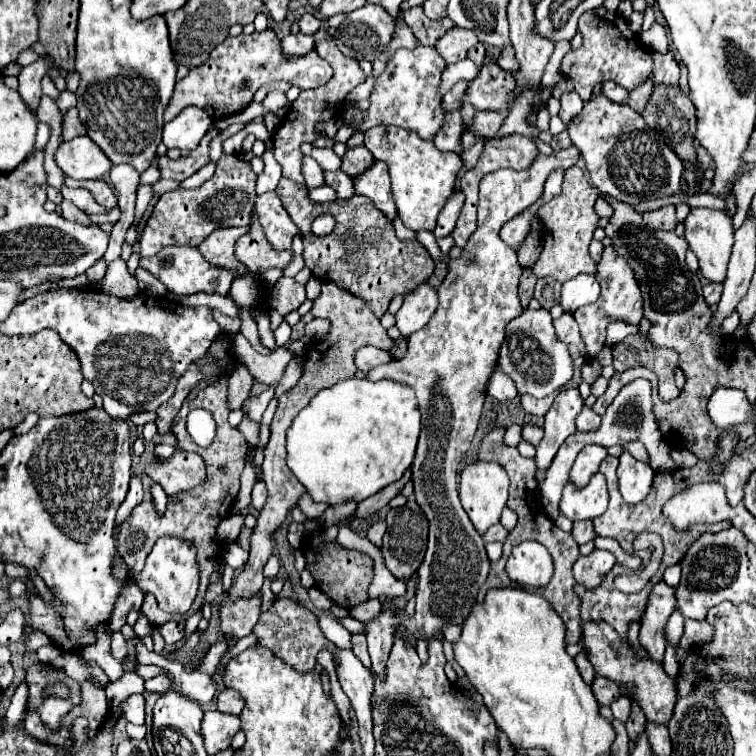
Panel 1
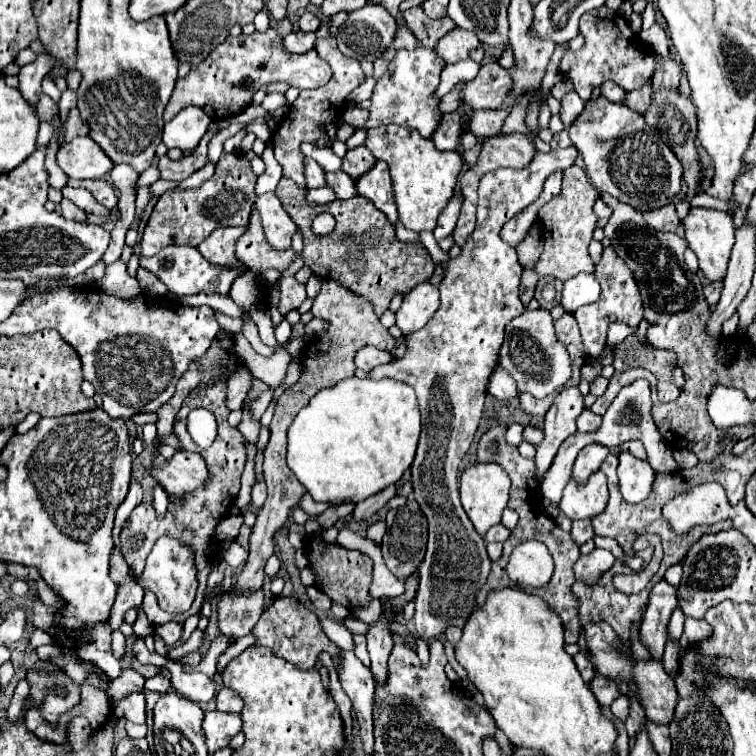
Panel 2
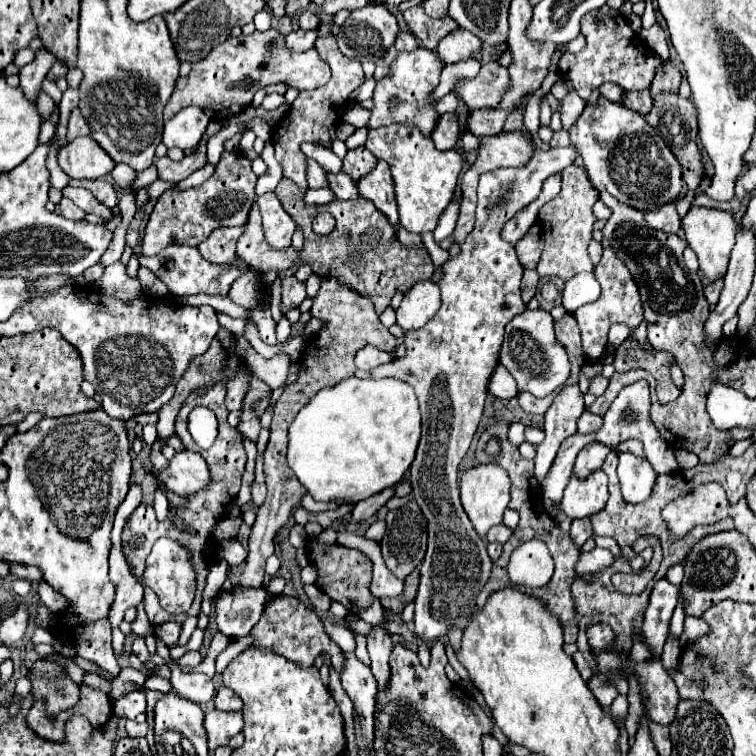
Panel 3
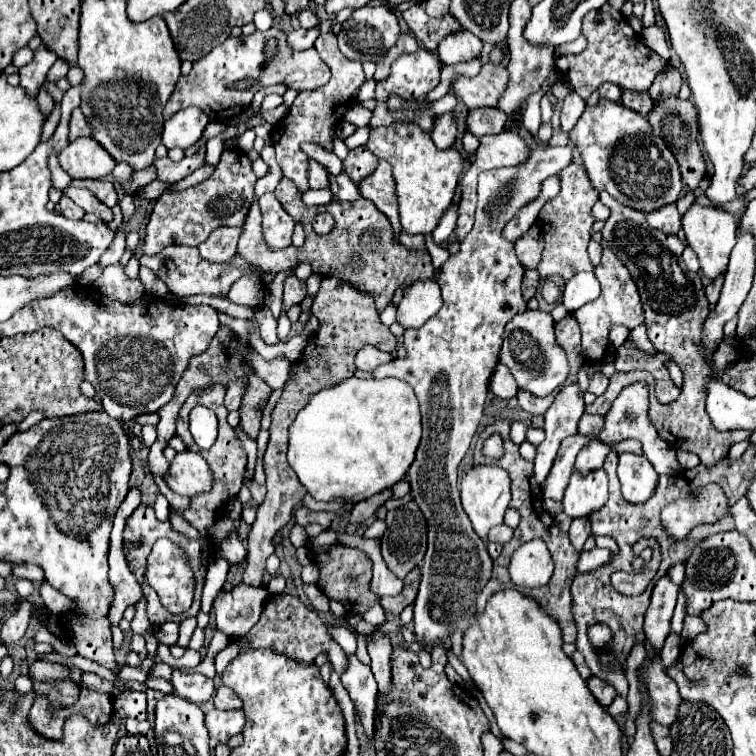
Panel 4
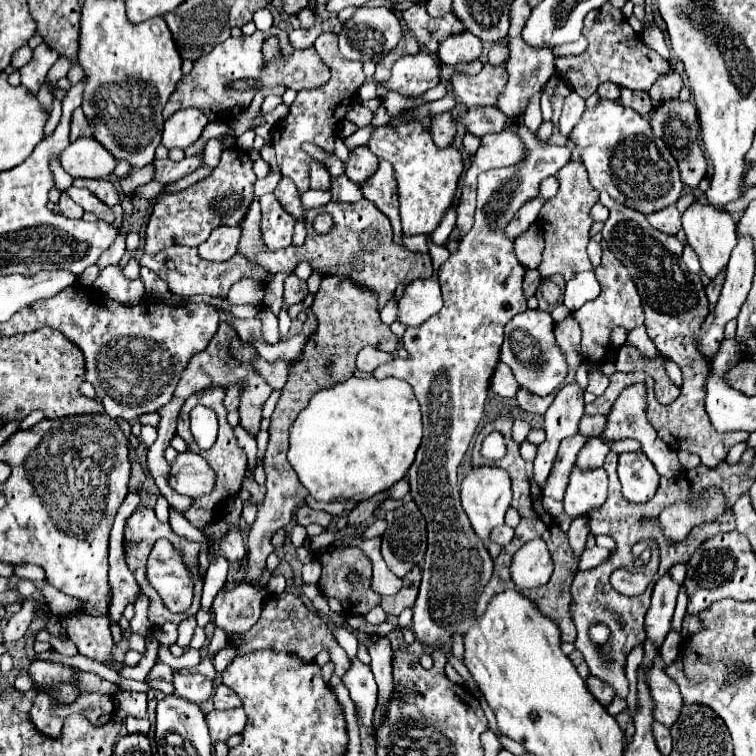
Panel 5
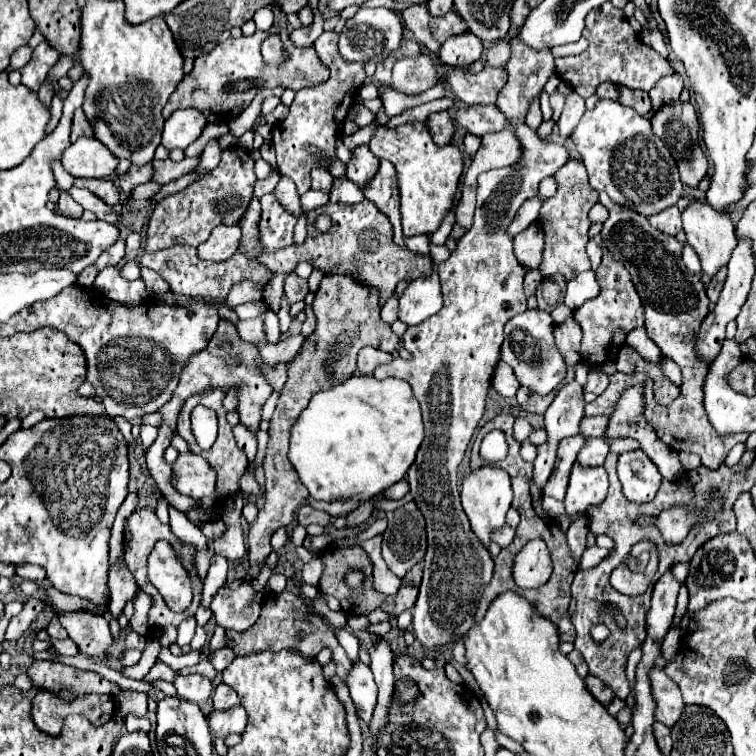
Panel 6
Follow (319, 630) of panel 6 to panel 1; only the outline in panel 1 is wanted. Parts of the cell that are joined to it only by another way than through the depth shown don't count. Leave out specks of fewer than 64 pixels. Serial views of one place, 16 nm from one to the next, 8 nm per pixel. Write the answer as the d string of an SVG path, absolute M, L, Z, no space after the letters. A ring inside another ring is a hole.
M278 598L278 600L274 600L270 610L264 612L260 616L258 624L254 626L254 636L258 638L258 644L270 648L273 654L280 656L288 664L292 664L296 670L304 670L304 672L306 670L314 670L316 654L320 650L328 650L332 654L338 650L336 644L328 642L328 638L320 630L316 614L312 610L308 610L306 606L302 606L300 602L292 600L292 598Z

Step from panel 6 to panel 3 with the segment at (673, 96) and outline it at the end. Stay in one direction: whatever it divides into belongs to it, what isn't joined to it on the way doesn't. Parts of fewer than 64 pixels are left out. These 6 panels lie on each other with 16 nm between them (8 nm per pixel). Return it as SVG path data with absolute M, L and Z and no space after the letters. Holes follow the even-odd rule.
M666 60L664 64L668 64L668 68L664 68L664 72L660 72L660 76L656 76L656 80L652 82L652 88L650 88L652 98L656 98L660 92L676 94L680 90L682 74L680 74L678 66L674 66L670 60Z

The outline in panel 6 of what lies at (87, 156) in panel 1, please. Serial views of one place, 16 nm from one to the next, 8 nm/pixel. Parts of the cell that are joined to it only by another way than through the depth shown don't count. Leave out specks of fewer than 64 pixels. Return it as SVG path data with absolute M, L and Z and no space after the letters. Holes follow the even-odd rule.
M78 138L62 154L62 166L76 178L108 178L116 172L118 162L96 138Z

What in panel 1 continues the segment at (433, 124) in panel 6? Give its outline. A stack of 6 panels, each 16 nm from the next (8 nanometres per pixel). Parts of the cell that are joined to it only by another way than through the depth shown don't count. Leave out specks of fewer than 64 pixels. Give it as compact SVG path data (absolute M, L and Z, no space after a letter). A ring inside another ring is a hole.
M458 110L450 112L444 116L444 124L442 128L436 132L434 136L434 144L438 150L454 150L458 154L462 154L462 144L460 144L460 136L464 132L462 126L462 116Z

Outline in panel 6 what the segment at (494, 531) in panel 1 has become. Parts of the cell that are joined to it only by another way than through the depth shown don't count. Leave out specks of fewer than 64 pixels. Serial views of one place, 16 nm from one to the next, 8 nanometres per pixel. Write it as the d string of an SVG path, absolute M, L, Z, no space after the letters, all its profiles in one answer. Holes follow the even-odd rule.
M502 526L502 528L498 528L498 530L492 534L492 542L500 544L502 548L506 548L506 546L512 544L514 536L516 536L516 530L514 530L514 528L510 528L510 526Z

